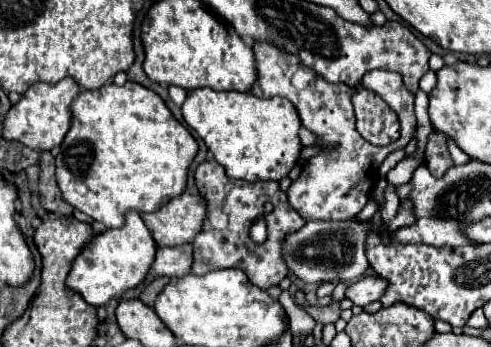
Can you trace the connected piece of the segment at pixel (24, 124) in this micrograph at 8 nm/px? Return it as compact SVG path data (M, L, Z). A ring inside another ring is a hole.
M67 77L61 83L53 83L53 85L51 83L31 85L23 93L21 101L11 107L5 119L5 129L3 129L5 139L21 141L31 149L41 149L41 151L53 149L65 139L65 133L69 131L69 105L73 103L73 97L77 97L79 91L81 87L73 81L73 77L71 79Z

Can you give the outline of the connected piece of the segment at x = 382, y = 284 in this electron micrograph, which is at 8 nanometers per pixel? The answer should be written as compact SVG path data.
M361 277L357 283L351 283L345 297L351 299L355 305L365 307L371 301L379 301L381 295L385 293L385 289L389 287L389 283L383 277Z

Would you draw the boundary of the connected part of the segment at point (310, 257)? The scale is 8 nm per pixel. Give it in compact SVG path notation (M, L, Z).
M309 221L297 233L283 241L283 257L287 267L305 283L339 283L353 281L369 267L365 257L365 233L369 225L357 221Z

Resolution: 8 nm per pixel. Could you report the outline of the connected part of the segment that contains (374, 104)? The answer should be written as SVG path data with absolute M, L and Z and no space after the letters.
M373 91L355 93L357 131L373 145L387 145L399 137L399 121L389 105Z

